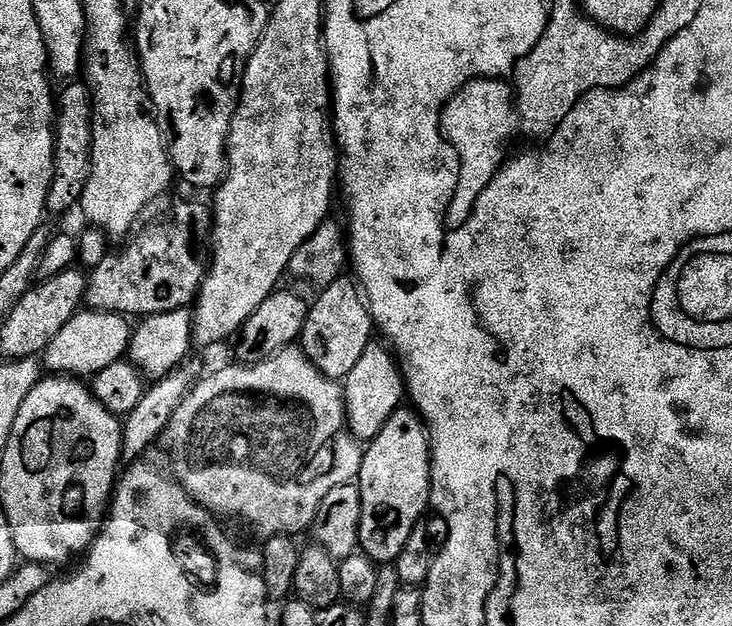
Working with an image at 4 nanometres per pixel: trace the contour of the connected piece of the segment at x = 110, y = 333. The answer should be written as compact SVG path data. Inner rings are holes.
M77 312L58 334L54 342L42 354L42 364L49 373L63 374L69 378L91 378L98 370L106 370L114 362L125 359L128 344L132 341L133 329L129 321L114 312ZM85 376L85 377L84 377Z

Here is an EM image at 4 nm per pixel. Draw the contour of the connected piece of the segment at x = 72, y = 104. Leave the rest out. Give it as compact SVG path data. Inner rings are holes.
M68 82L64 93L59 93L54 117L56 149L54 150L54 172L48 187L47 211L68 212L80 203L84 183L92 169L92 94L84 82Z

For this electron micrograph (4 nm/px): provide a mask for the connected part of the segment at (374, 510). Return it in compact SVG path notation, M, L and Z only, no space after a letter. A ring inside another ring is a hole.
M397 410L390 418L390 422L386 422L386 426L382 426L380 433L363 449L364 457L360 463L358 483L360 486L360 497L362 498L362 518L360 519L360 542L358 548L361 553L380 566L391 565L402 554L402 546L406 546L406 538L410 538L410 534L417 522L424 519L429 511L432 499L432 446L428 443L428 431L424 426L424 421L420 419L415 411L404 411Z

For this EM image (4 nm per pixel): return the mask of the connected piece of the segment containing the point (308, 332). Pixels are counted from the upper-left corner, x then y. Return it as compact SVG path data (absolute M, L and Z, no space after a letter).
M355 279L336 280L329 288L319 289L317 296L320 297L316 301L311 301L299 343L316 369L326 374L326 378L340 382L350 374L350 370L354 370L358 358L362 358L362 350L366 350L366 346L373 343L372 316Z

